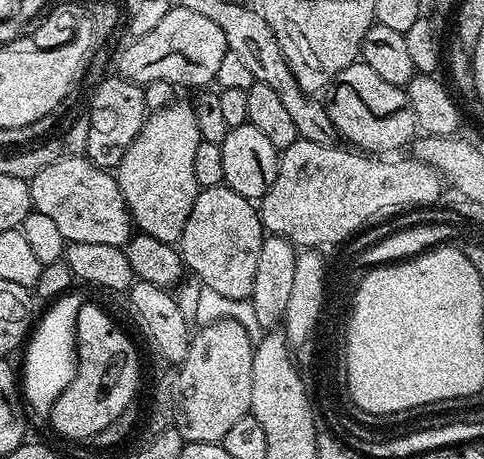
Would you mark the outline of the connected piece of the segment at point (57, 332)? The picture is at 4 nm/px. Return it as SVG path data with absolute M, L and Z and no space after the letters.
M78 290L58 296L40 320L34 325L25 349L23 372L21 368L21 394L26 404L28 423L35 429L44 428L50 423L52 408L60 397L61 391L72 381L76 374L76 328L77 315L85 303L85 296Z

